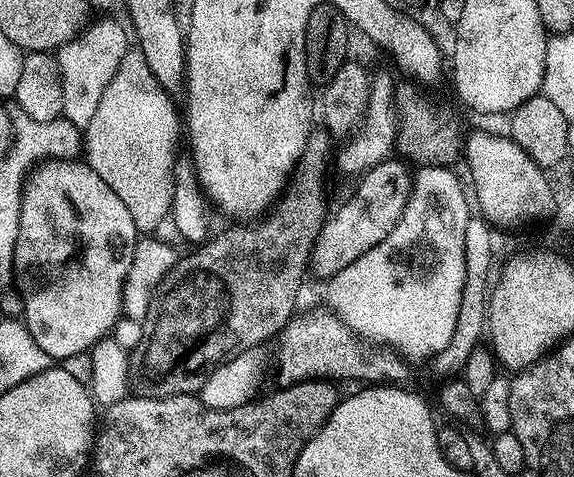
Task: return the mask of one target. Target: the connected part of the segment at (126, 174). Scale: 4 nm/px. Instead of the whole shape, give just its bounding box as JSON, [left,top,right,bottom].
[85,48,181,232]

